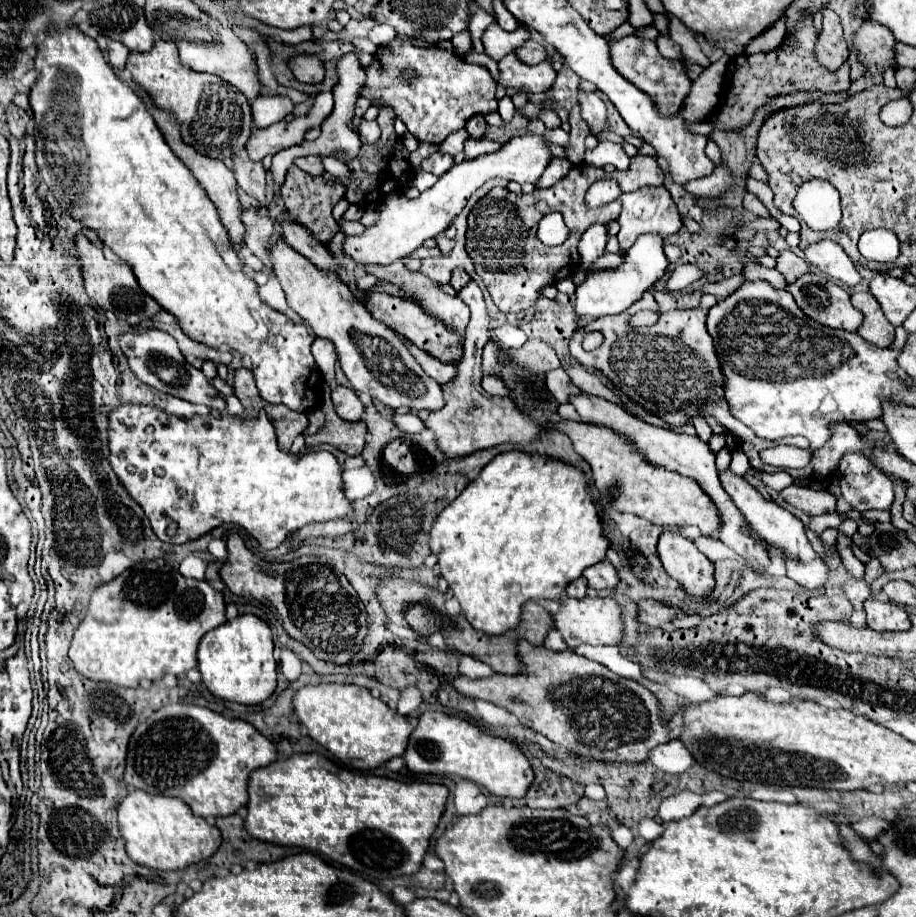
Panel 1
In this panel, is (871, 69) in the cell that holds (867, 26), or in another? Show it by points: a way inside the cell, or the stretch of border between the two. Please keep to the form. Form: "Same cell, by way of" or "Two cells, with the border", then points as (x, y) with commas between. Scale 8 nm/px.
Same cell, by way of (877, 48)

